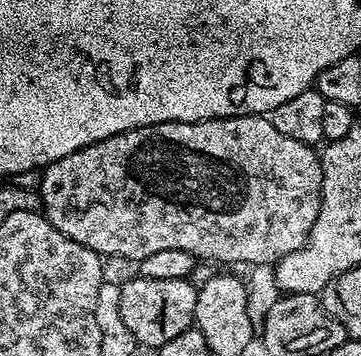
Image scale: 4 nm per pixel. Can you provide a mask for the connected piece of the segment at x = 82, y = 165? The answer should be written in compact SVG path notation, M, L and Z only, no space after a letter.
M262 114L219 116L216 120L200 122L164 122L128 130L124 134L116 134L112 138L104 138L100 142L84 146L76 150L76 154L68 154L68 158L60 158L47 164L40 172L40 208L46 220L52 222L52 226L56 226L60 234L72 238L72 242L80 242L80 246L88 246L88 250L97 252L103 258L123 256L131 262L148 258L148 254L160 254L160 250L184 250L189 256L202 262L219 260L222 264L275 265L288 254L306 245L308 234L320 214L321 205L322 161L319 153L309 144L296 142L296 138L280 134L280 130L276 130L276 126L272 126L272 122Z

